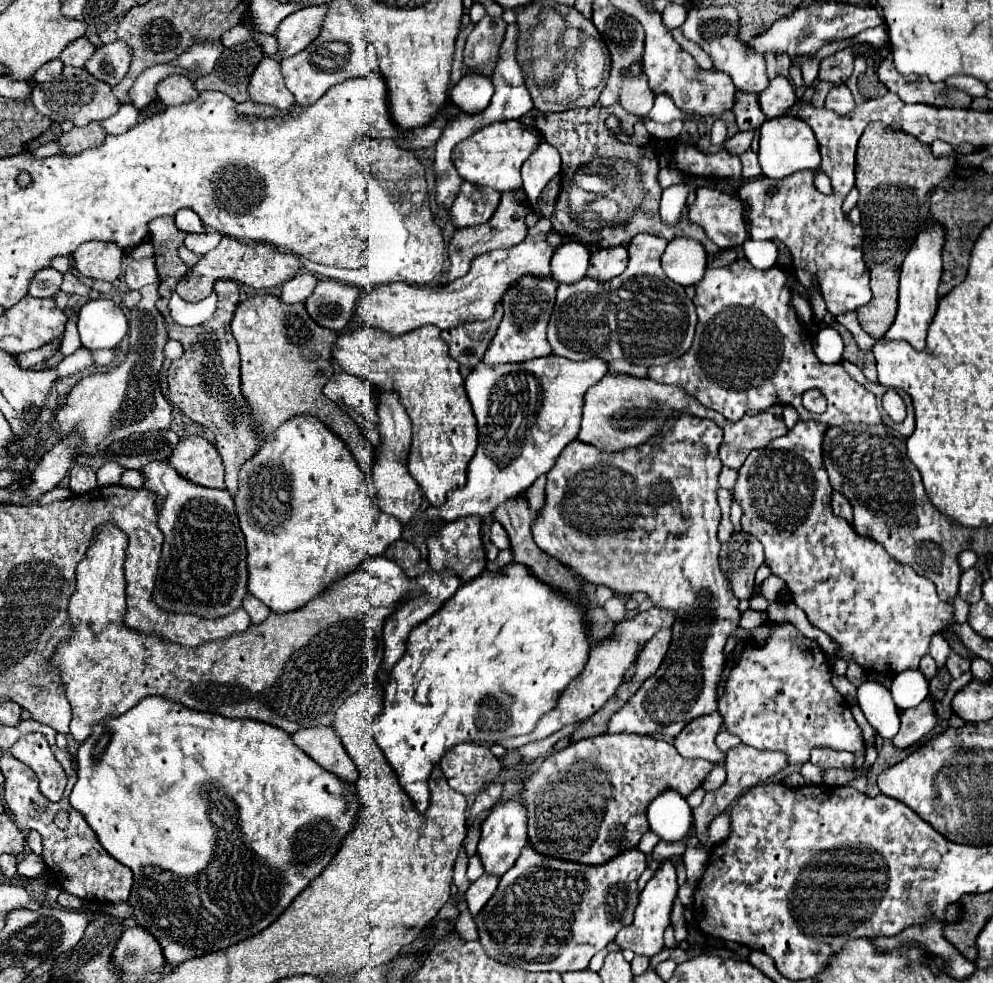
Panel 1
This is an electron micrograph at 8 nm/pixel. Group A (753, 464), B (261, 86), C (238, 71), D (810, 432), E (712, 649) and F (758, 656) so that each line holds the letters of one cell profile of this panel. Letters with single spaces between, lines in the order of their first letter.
A D
B
C
E
F

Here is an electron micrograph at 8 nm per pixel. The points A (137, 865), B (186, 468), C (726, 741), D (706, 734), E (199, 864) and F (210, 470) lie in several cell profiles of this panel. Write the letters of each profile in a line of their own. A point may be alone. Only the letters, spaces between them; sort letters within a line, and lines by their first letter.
A E
B F
C
D

